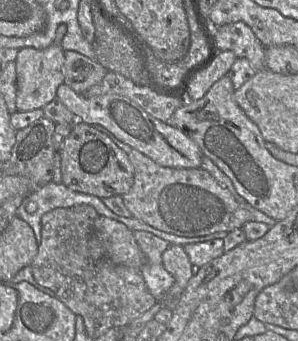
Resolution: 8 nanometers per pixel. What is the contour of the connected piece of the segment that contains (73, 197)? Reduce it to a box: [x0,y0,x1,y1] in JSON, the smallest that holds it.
[17,181,228,246]

